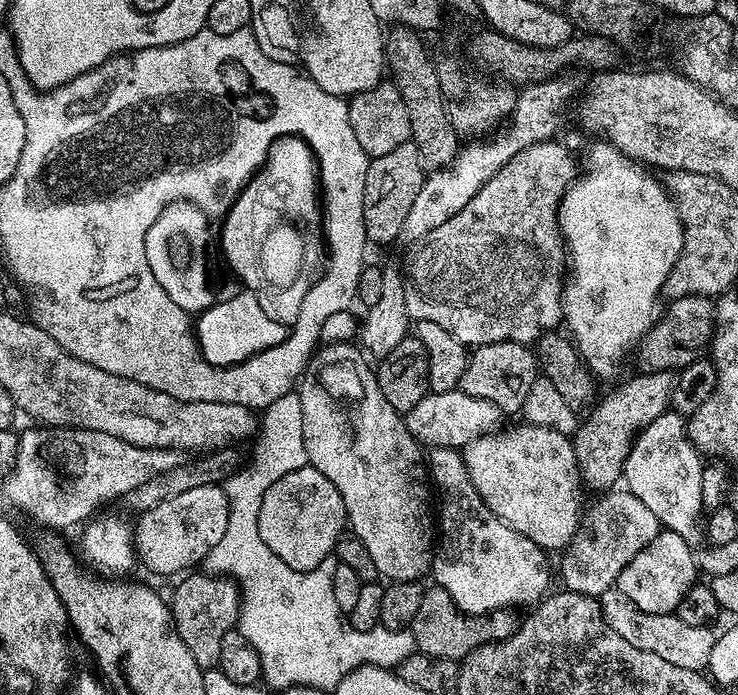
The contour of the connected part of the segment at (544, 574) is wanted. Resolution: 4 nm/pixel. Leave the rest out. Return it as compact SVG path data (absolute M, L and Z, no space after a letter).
M433 448L431 451L427 453L426 456L426 467L430 473L431 483L434 485L435 491L436 488L441 492L444 496L460 496L456 500L456 505L452 508L452 513L449 514L448 517L445 518L444 521L439 521L438 524L438 543L434 548L434 555L432 557L432 566L430 569L430 576L433 576L435 583L439 585L439 587L444 588L446 590L446 594L450 594L450 598L454 603L458 606L458 610L462 610L463 612L468 613L469 616L487 616L493 612L498 612L501 610L520 610L516 608L520 608L523 604L528 604L527 606L535 606L540 603L546 596L549 595L550 587L548 588L548 583L551 582L552 576L554 580L554 572L548 569L548 560L546 557L545 549L539 548L534 542L530 542L530 538L526 538L522 534L518 534L518 530L514 530L510 525L506 522L502 522L498 517L494 515L494 513L484 505L484 500L480 497L479 494L476 493L476 487L474 486L474 482L470 482L470 474L466 470L466 466L464 465L463 455L455 448Z

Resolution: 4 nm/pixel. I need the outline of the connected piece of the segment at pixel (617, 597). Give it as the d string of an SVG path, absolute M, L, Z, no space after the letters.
M610 587L598 597L604 620L630 646L638 646L638 650L650 650L650 654L658 654L658 658L666 658L666 662L674 662L674 666L683 666L686 670L704 672L710 662L710 650L714 650L717 633L706 626L690 626L682 622L673 613L646 614L646 610L638 610L626 594L616 587Z

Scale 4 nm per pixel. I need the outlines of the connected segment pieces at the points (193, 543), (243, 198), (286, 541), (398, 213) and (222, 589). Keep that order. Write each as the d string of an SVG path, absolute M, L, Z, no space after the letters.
M218 484L198 486L195 490L186 490L186 494L178 494L178 498L164 500L158 506L139 513L137 520L140 521L135 521L134 524L134 543L138 549L139 563L145 564L150 571L157 572L160 576L172 576L175 572L184 574L203 565L210 550L214 550L218 542L222 542L222 536L226 534L226 526L230 522L228 495Z
M279 136L272 141L268 155L263 164L256 169L253 186L240 189L232 207L227 209L223 217L224 233L220 236L220 244L224 247L224 256L230 267L236 271L247 291L257 296L267 317L287 326L295 324L302 310L302 302L306 302L306 294L310 294L313 277L300 276L300 271L307 264L323 265L326 260L325 233L322 231L322 200L318 195L318 154L310 142L301 136Z
M314 467L290 470L283 478L278 478L270 490L266 490L266 498L262 498L262 510L258 510L258 534L262 534L262 542L286 562L294 570L309 572L314 570L328 556L333 555L336 543L346 532L346 517L344 514L344 503L342 494L338 494L338 486L326 478Z
M411 142L369 159L366 170L366 190L364 191L364 235L376 244L396 242L399 231L418 190L423 186L426 169L420 161L418 146Z
M200 570L185 575L181 580L184 581L170 595L172 620L194 662L198 662L202 669L215 669L220 663L218 653L222 650L222 638L237 627L240 618L240 585L231 578L205 574Z

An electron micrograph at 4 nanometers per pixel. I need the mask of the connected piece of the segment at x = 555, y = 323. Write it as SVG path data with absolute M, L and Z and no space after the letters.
M555 139L542 141L528 149L522 150L511 158L476 194L474 198L462 210L458 211L448 222L443 222L436 230L426 234L424 240L417 243L411 249L412 257L408 265L403 265L404 289L406 290L406 306L409 317L413 321L425 320L442 326L442 330L450 330L458 342L465 346L489 344L490 342L518 342L519 344L535 345L536 341L546 332L559 329L562 324L564 311L564 281L566 279L566 249L564 237L560 234L560 199L566 194L566 190L572 185L578 176L578 160L575 160L562 145L556 144Z

